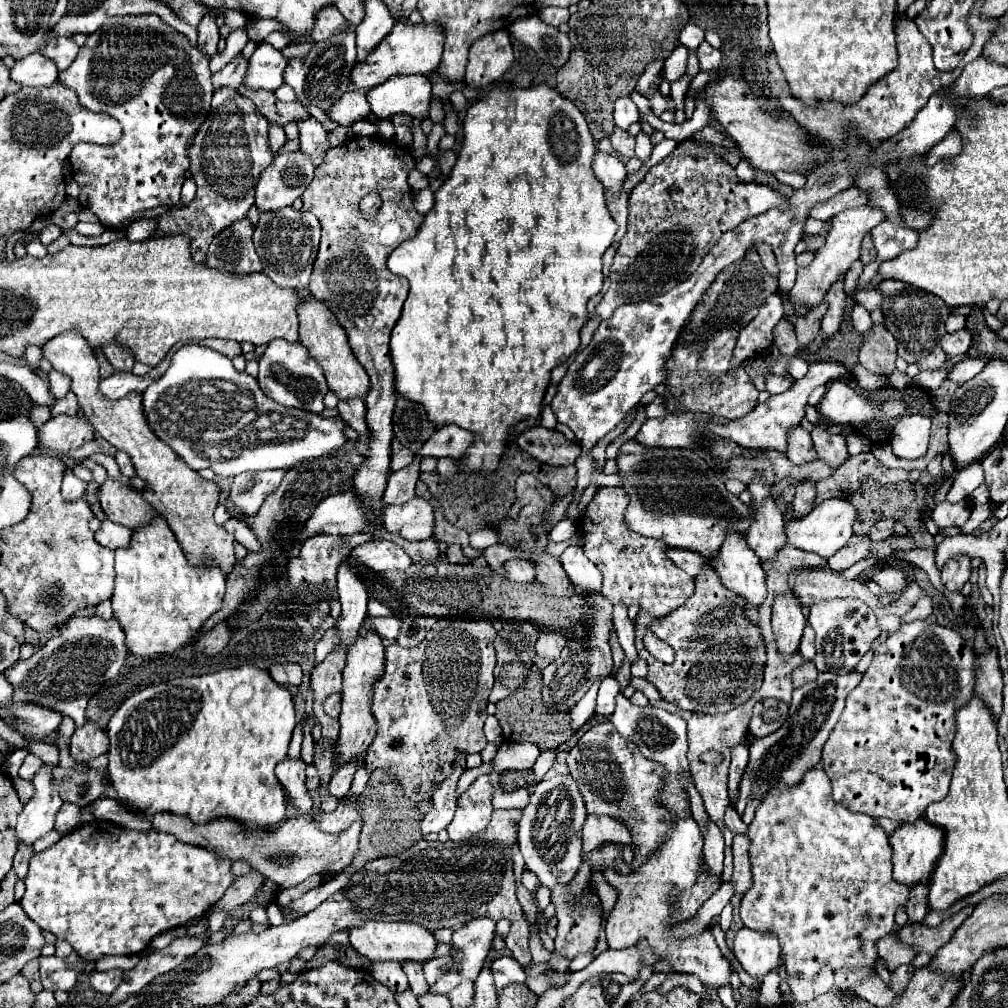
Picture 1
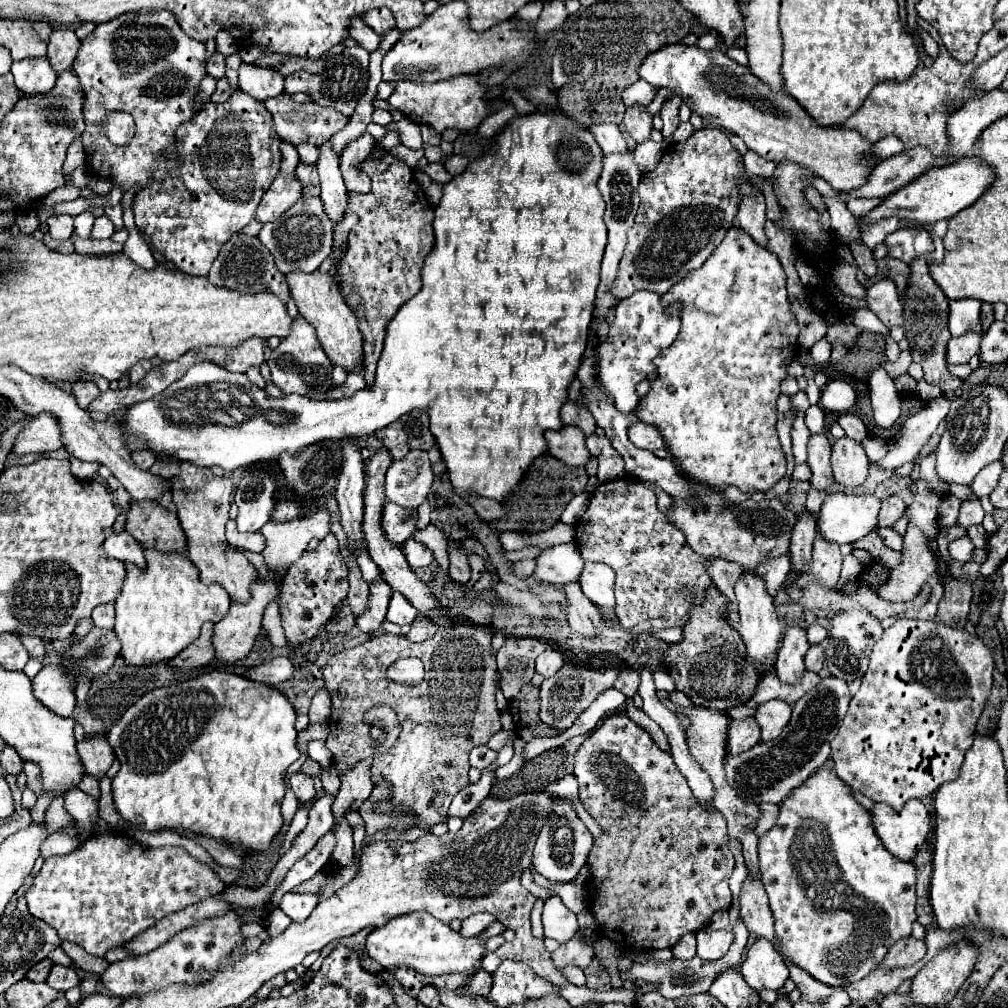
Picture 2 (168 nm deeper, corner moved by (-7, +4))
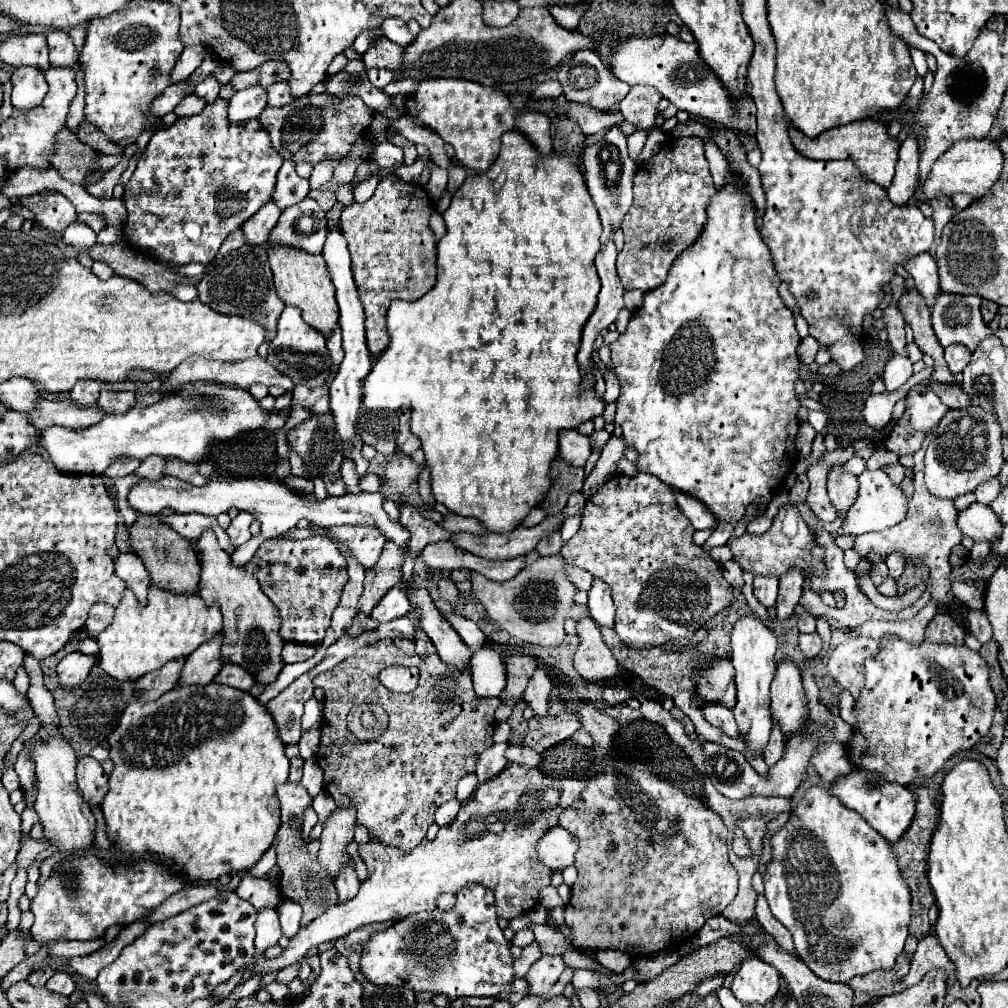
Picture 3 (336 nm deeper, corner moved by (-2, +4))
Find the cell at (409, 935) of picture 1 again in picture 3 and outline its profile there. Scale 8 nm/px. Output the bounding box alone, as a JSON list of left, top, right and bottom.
[360,885,514,1003]

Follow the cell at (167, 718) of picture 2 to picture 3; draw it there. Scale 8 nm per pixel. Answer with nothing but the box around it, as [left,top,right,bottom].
[100,683,288,881]

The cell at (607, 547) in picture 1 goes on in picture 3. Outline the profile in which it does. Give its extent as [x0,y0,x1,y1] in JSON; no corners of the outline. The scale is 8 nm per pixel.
[560,473,734,649]

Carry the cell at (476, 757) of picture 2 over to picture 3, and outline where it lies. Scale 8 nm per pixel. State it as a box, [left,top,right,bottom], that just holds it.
[476,743,508,781]

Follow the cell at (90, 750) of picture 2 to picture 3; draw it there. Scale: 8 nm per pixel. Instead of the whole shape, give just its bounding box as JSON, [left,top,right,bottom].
[76,757,108,807]

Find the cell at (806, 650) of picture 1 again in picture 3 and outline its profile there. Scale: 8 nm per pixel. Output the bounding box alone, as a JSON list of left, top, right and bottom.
[798,609,816,633]

